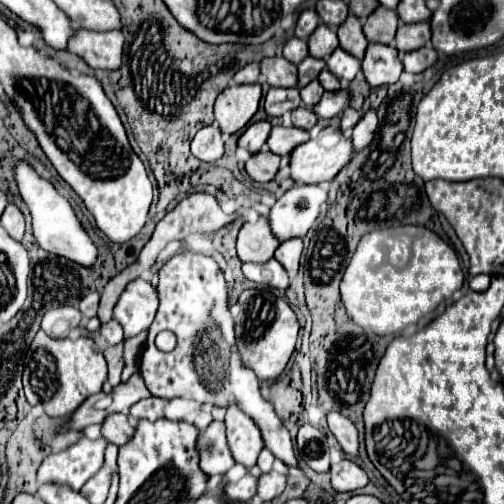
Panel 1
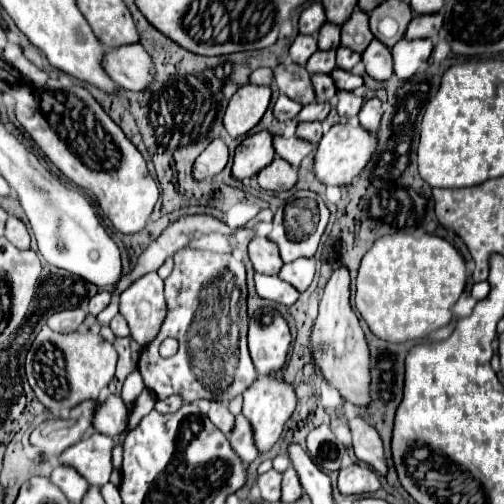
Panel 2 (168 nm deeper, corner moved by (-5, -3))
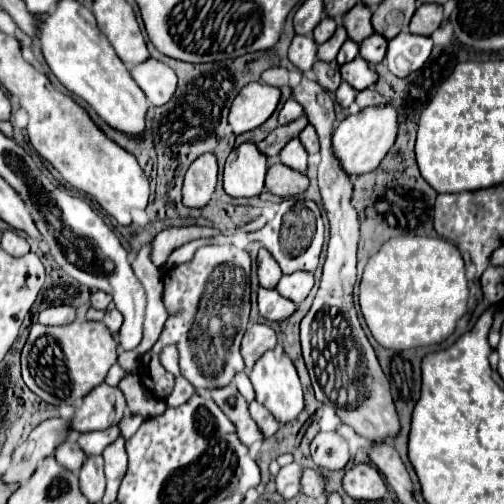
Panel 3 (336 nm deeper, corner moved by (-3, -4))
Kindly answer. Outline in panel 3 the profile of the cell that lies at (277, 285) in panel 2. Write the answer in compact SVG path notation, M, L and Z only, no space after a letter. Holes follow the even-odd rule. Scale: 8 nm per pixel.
M261 288L257 302L259 302L259 314L269 322L283 322L295 312L295 304L279 296L277 290Z

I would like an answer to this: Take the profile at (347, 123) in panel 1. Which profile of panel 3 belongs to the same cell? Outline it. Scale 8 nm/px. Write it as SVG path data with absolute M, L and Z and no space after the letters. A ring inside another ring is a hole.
M341 82L339 88L335 90L337 102L339 102L343 108L349 108L349 106L351 106L351 102L355 100L355 94L357 94L357 90L355 90L353 86L349 86L347 82Z

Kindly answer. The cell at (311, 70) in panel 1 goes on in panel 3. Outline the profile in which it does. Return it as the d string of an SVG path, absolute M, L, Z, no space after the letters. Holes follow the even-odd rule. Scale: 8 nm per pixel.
M339 22L339 26L337 26L335 34L333 34L325 44L321 44L321 46L319 46L317 58L319 58L319 60L327 60L327 62L335 60L335 56L337 56L337 52L339 52L339 48L341 48L341 44L343 44L345 40L347 40L347 32L345 32L345 26Z

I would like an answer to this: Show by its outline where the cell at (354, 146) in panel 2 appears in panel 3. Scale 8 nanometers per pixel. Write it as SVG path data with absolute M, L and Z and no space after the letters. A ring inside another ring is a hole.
M381 104L381 106L369 106L357 114L347 116L333 132L333 152L341 160L341 166L347 174L359 176L375 170L385 154L395 144L399 132L399 110L393 104Z

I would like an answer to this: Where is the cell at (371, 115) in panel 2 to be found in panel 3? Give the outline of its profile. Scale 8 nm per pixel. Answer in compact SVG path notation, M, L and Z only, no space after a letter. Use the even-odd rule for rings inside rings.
M361 90L359 94L357 94L357 98L355 98L355 102L357 102L357 106L359 108L367 108L367 106L379 106L381 104L381 94L377 92L377 90Z

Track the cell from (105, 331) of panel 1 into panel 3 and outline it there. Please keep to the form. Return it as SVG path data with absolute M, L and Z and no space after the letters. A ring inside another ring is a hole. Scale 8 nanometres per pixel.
M107 310L105 316L103 316L103 324L105 324L113 334L117 334L119 328L121 328L121 324L123 324L123 314L121 314L119 310Z

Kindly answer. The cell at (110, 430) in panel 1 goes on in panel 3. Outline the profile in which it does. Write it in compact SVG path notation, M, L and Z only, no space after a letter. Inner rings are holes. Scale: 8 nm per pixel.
M99 384L89 392L83 402L75 408L75 414L69 420L71 432L89 432L89 430L103 430L113 424L119 424L121 416L125 416L127 404L125 396L117 386Z

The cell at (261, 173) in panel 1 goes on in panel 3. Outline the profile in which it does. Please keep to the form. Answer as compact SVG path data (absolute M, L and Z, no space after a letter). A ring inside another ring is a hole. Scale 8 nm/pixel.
M275 162L275 164L269 166L265 188L269 192L281 196L281 198L297 196L297 194L303 194L309 188L309 178L301 172L295 172L291 168L287 168L281 162Z

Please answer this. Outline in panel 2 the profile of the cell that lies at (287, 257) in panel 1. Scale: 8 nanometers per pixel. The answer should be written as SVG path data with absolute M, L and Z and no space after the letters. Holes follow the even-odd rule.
M295 259L295 263L285 263L279 271L279 277L291 283L297 291L305 291L315 275L313 259Z

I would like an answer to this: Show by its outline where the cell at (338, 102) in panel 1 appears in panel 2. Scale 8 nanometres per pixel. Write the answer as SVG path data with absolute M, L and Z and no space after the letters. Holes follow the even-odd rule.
M309 103L301 109L301 113L295 117L295 121L323 121L331 111L329 103Z

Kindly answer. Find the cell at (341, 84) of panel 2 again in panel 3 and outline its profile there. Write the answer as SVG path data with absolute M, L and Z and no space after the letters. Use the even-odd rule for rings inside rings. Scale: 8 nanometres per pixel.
M361 56L351 60L349 64L343 64L341 66L341 76L355 90L365 90L365 88L369 88L369 86L373 86L377 82L377 72Z

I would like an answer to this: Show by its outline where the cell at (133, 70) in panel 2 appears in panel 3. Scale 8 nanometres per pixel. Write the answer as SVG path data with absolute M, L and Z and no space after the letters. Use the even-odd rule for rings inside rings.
M149 58L145 64L133 66L131 76L153 106L167 104L175 94L177 74L159 60Z

